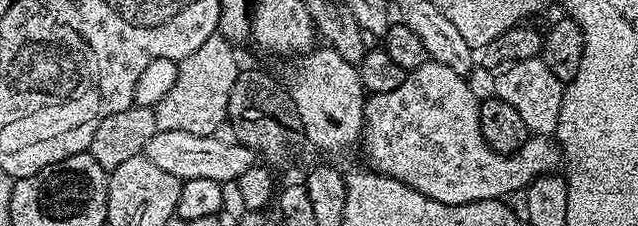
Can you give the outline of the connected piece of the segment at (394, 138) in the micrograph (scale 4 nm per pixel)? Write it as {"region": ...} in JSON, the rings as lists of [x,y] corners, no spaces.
{"region":[[[428,60],[420,67],[409,70],[404,83],[400,83],[400,87],[396,87],[392,91],[384,91],[383,93],[367,96],[360,145],[366,148],[366,157],[370,160],[368,162],[369,168],[373,172],[383,173],[386,177],[396,179],[400,183],[404,183],[408,187],[420,191],[420,195],[424,195],[436,203],[444,203],[445,205],[467,205],[468,203],[476,203],[477,201],[506,199],[509,198],[509,193],[514,193],[517,189],[518,192],[525,190],[526,186],[532,184],[536,178],[553,174],[557,170],[554,168],[557,165],[559,168],[560,165],[560,149],[549,136],[532,135],[526,140],[524,147],[520,147],[512,154],[497,153],[496,151],[492,151],[492,147],[488,147],[488,143],[484,143],[484,139],[480,135],[480,111],[478,110],[480,97],[479,94],[474,94],[473,87],[466,80],[467,78],[463,74],[452,71],[452,67],[444,67],[444,63],[436,63],[435,61]]]}

